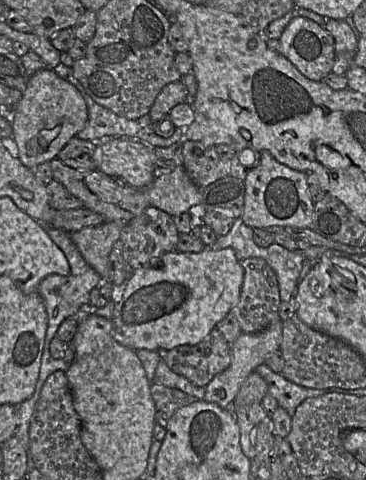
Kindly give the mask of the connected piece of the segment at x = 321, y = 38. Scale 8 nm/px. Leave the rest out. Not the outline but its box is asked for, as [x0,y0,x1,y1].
[279,17,336,81]

